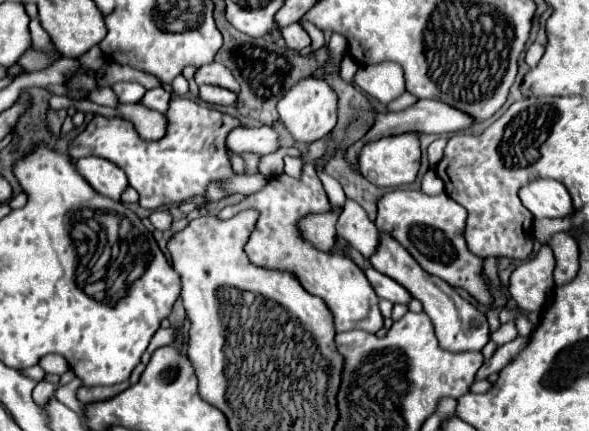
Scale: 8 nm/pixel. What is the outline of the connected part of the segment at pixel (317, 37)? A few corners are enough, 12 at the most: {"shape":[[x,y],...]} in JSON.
{"shape":[[306,18],[300,20],[302,28],[312,38],[312,50],[324,46],[324,34]]}

